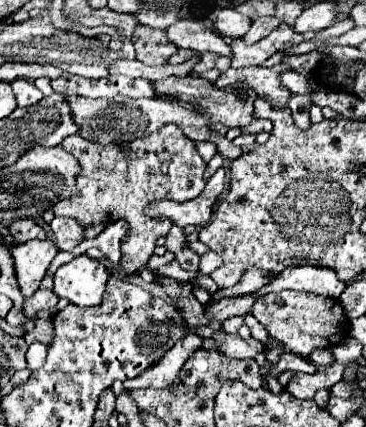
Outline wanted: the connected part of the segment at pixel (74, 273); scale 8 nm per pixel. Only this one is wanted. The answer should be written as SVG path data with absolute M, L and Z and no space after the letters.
M79 255L57 269L53 291L57 297L67 297L73 305L95 307L103 301L109 277L111 275L105 263Z

